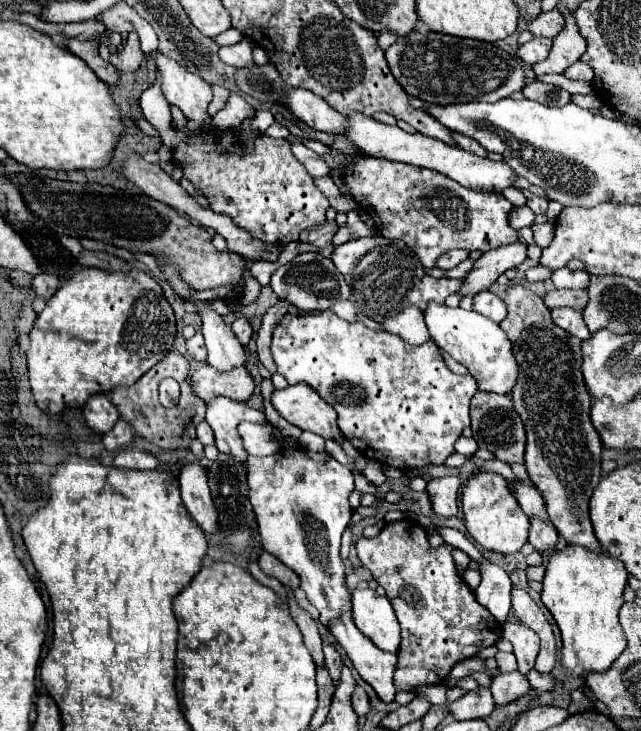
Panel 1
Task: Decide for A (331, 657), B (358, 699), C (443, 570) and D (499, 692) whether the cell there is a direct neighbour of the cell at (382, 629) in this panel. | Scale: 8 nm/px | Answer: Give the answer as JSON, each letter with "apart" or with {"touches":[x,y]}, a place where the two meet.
{"A":"apart","B":"apart","C":{"touches":[397,620]},"D":"apart"}

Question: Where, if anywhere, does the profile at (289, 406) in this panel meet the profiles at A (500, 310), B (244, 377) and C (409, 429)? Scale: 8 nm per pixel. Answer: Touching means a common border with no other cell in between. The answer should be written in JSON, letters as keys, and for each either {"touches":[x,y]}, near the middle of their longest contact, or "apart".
{"A":"apart","B":"apart","C":{"touches":[326,401]}}

